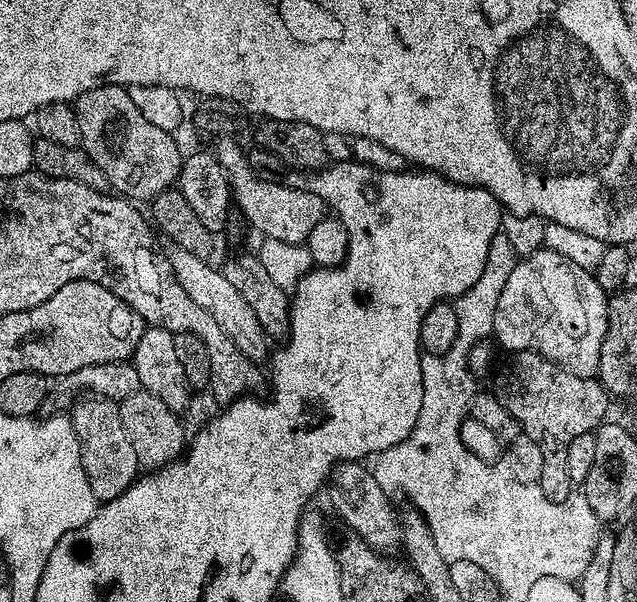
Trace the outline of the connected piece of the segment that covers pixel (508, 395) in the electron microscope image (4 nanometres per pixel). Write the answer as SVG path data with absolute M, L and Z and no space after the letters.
M519 350L498 374L493 393L502 399L504 408L518 421L521 433L535 438L544 452L544 472L540 472L537 486L553 502L565 502L572 494L568 476L568 446L576 436L597 431L607 421L606 409L612 403L597 377L572 376L552 360L530 350Z

